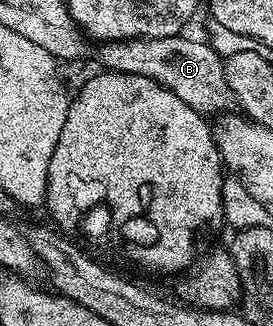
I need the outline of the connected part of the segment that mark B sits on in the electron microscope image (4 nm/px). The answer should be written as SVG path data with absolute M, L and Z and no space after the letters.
M186 36L167 39L133 38L106 41L100 48L101 62L106 71L114 74L147 76L166 86L202 116L220 115L234 109L233 93L225 79L222 55L214 52L208 41L192 42Z

